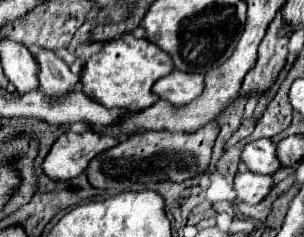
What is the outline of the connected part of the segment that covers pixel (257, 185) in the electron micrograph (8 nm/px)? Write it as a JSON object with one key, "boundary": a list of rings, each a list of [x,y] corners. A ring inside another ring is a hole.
{"boundary":[[[242,171],[234,175],[234,191],[238,193],[238,199],[248,205],[260,203],[272,187],[270,175],[256,175],[250,171]]]}

